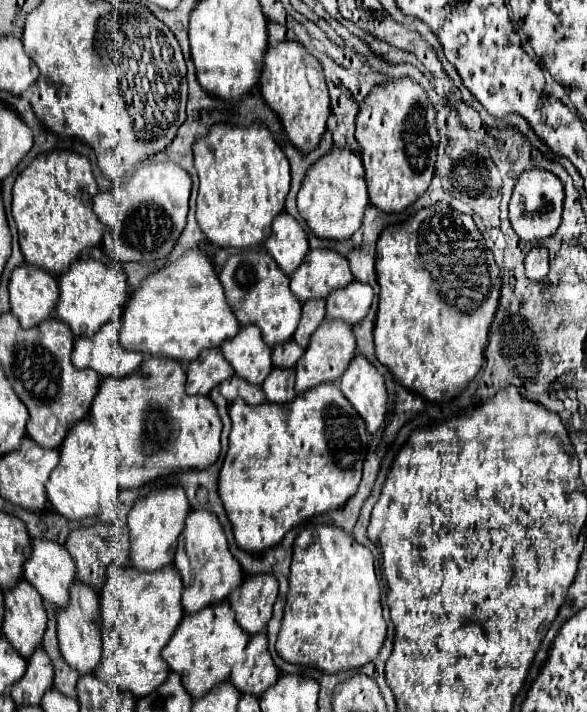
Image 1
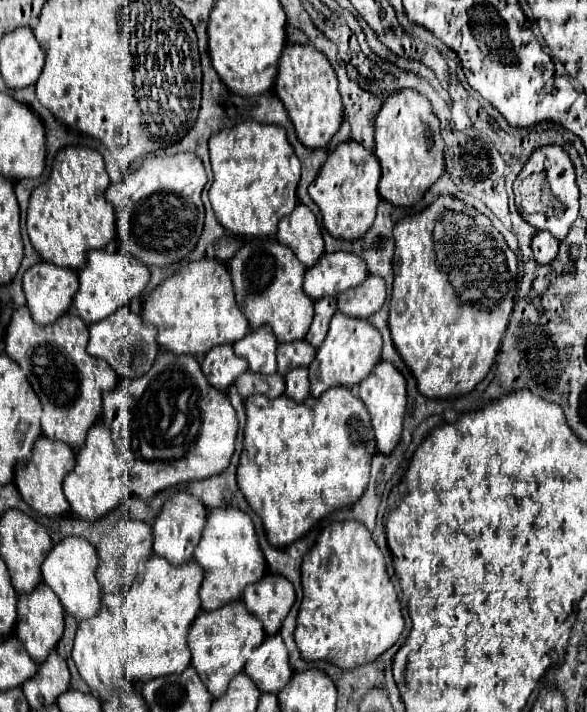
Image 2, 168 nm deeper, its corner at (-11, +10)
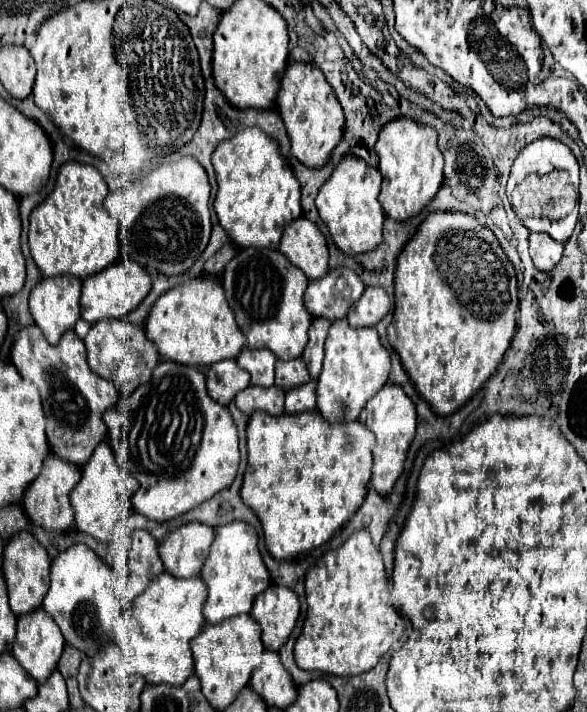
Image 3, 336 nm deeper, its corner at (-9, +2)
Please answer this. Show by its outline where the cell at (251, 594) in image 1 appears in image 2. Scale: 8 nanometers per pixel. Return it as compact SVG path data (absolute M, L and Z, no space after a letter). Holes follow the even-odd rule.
M265 573L255 585L245 589L243 601L247 611L259 617L265 633L273 635L295 603L295 589L283 575Z

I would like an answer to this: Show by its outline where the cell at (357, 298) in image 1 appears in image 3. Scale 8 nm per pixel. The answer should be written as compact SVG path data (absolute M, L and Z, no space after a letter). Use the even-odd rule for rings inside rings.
M367 287L363 297L353 305L347 315L349 325L353 327L373 327L391 311L391 299L381 287Z

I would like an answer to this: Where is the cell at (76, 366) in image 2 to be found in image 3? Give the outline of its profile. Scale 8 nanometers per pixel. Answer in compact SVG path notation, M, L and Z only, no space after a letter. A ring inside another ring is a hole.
M37 325L25 327L19 331L19 337L11 349L11 361L21 377L31 379L41 393L43 409L49 421L47 439L53 455L79 467L85 465L93 449L107 435L103 413L119 399L113 381L107 381L89 369L85 345L75 331L67 331L57 345L49 345Z

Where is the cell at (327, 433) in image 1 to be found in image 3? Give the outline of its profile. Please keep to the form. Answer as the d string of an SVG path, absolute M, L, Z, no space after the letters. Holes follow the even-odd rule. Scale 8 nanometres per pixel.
M257 411L247 425L247 453L251 469L245 473L241 487L243 503L259 517L271 557L289 561L325 543L361 507L373 469L373 435L359 421L329 423L317 411L281 417Z

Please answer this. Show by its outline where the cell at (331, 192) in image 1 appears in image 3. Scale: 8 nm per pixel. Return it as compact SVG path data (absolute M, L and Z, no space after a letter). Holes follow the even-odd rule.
M347 155L337 165L329 181L319 189L319 195L315 199L319 217L329 227L331 239L337 245L337 249L343 251L345 255L367 253L383 241L385 213L377 201L379 189L381 189L381 173L353 155Z

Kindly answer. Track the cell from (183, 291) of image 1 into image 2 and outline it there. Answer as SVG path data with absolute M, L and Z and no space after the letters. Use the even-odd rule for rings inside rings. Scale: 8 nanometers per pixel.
M199 259L181 267L147 295L141 319L157 329L163 349L177 355L205 355L211 347L235 343L249 331L249 323L237 307L227 267L217 259Z

